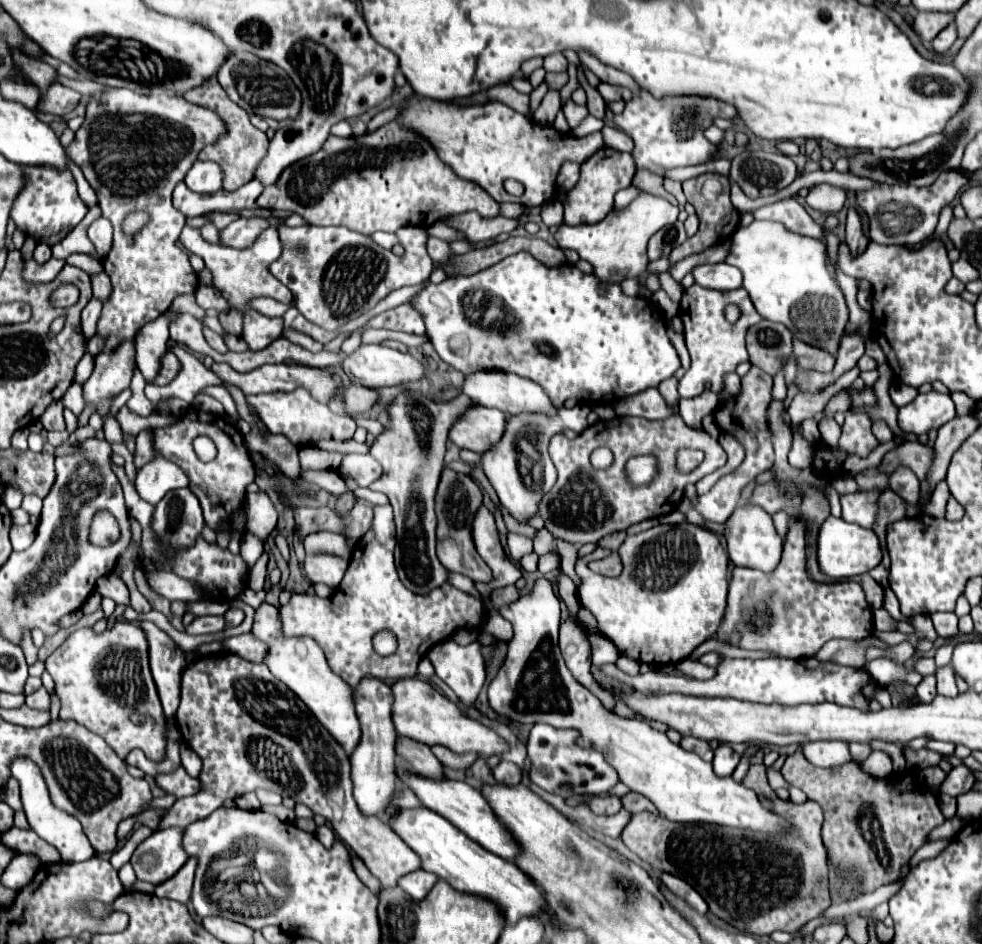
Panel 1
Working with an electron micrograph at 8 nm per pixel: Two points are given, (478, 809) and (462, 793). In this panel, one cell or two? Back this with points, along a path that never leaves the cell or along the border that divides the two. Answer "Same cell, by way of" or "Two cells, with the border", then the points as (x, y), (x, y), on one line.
Same cell, by way of (472, 803)

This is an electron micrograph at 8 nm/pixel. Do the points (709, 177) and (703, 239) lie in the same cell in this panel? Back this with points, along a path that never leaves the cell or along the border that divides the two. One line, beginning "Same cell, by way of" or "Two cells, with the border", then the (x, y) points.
Same cell, by way of (715, 204)

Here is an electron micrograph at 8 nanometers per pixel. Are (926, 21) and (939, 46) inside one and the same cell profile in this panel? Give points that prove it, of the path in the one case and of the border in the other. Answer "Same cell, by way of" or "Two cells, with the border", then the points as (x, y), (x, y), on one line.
Two cells, with the border (930, 42), (942, 30), (944, 30), (946, 26), (949, 26), (951, 23), (954, 23)

